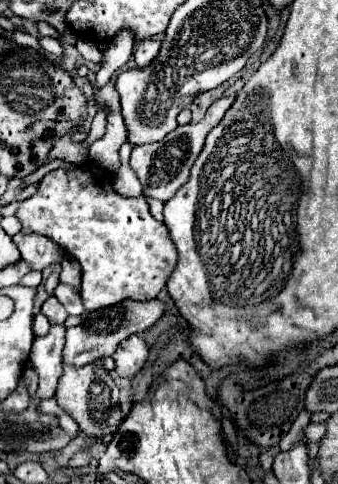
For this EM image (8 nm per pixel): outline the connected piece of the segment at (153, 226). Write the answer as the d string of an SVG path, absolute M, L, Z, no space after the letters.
M89 163L73 169L55 169L43 177L39 189L33 197L25 199L17 209L17 219L21 221L21 233L29 235L45 235L55 241L65 253L81 265L83 275L83 291L81 299L87 311L97 311L103 307L117 305L125 299L133 301L151 301L157 299L161 289L167 285L175 265L177 265L177 249L169 239L169 231L163 223L155 221L149 213L149 205L145 197L127 199L115 193L113 189L113 173Z

